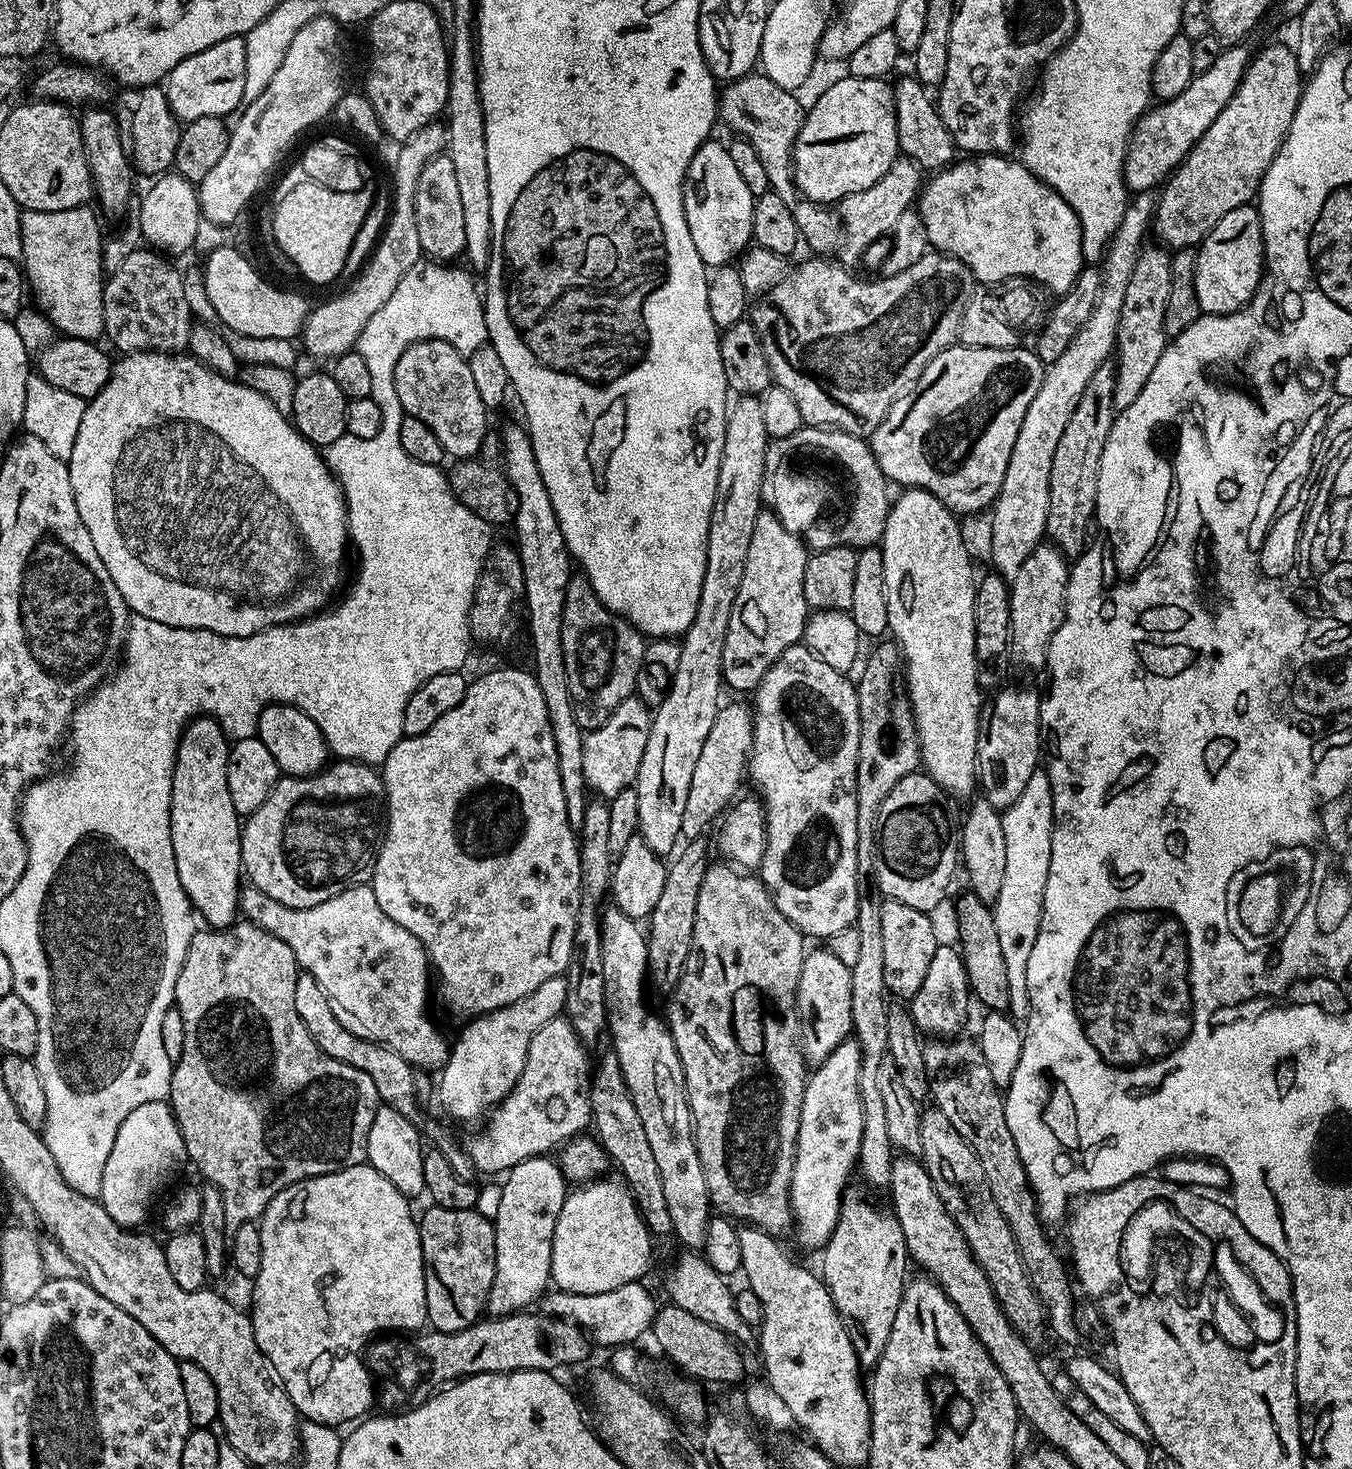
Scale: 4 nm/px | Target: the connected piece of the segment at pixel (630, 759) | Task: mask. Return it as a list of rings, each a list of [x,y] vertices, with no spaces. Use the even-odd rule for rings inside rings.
[[[637,698],[623,700],[602,722],[585,735],[582,746],[582,774],[585,785],[604,798],[616,796],[635,781],[636,768],[642,762],[646,738],[650,734],[653,713]]]

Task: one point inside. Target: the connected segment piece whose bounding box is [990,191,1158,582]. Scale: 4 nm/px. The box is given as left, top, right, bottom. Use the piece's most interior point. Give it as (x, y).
(1019, 515)

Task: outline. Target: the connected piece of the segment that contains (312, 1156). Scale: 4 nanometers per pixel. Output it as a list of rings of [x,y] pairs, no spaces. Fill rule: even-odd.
[[[237,922],[219,930],[197,931],[196,937],[190,942],[186,962],[182,962],[182,970],[178,974],[174,1006],[181,1012],[182,1024],[185,1026],[185,1042],[182,1046],[182,1056],[172,1069],[168,1100],[182,1130],[187,1159],[191,1163],[193,1160],[197,1170],[208,1179],[205,1181],[222,1194],[222,1206],[226,1206],[226,1230],[229,1234],[238,1230],[238,1226],[259,1221],[270,1201],[299,1180],[309,1180],[315,1176],[346,1170],[350,1166],[365,1163],[368,1158],[370,1122],[374,1122],[376,1109],[381,1107],[380,1095],[374,1081],[370,1079],[370,1074],[346,1062],[330,1058],[330,1054],[322,1051],[318,1042],[314,1042],[310,1030],[306,1030],[302,1018],[298,1018],[298,1010],[294,1010],[294,986],[297,975],[298,965],[294,958],[294,950],[290,950],[290,946],[282,942],[282,938],[251,922]]]

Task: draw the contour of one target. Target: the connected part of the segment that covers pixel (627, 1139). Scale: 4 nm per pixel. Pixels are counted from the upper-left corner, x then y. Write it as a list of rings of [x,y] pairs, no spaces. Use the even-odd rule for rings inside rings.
[[[606,1050],[597,1066],[593,1067],[589,1088],[591,1090],[591,1110],[595,1137],[600,1141],[609,1159],[622,1170],[621,1177],[632,1192],[639,1212],[644,1218],[644,1224],[653,1237],[666,1238],[672,1236],[673,1223],[666,1205],[666,1196],[662,1189],[658,1166],[651,1151],[650,1142],[643,1132],[642,1122],[639,1121],[638,1110],[626,1090],[626,1082],[622,1077],[621,1066],[616,1053]]]

